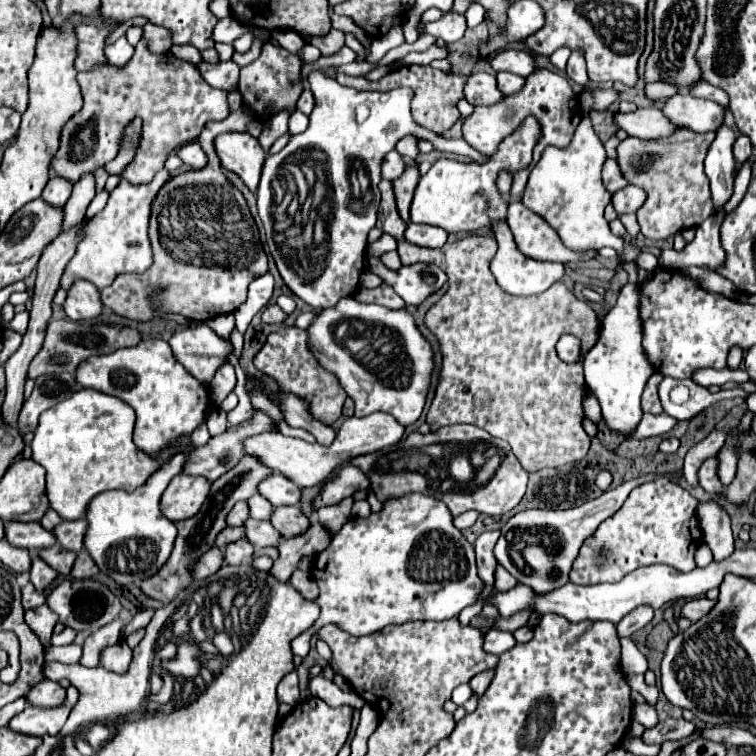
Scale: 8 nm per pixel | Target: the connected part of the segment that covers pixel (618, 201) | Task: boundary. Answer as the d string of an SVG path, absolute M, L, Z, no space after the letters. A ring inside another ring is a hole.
M626 186L616 194L612 194L612 204L618 216L636 214L644 202L646 202L646 192L638 186Z

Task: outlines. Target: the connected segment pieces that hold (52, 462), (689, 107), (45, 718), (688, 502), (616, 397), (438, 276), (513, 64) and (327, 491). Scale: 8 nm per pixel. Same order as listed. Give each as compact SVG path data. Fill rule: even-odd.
M78 390L70 398L62 400L58 406L46 410L40 418L40 424L34 432L34 440L30 444L32 448L32 460L44 466L46 470L46 496L50 502L50 508L56 510L62 520L78 520L84 518L90 500L104 492L120 488L124 492L134 492L146 478L156 472L162 462L152 460L150 456L144 456L132 442L132 430L134 430L134 410L122 402L120 398L102 394L98 390Z
M676 94L664 106L664 114L680 128L692 132L716 132L724 124L726 108L712 100L700 100L690 94Z
M26 706L20 714L16 714L10 722L8 728L18 732L18 734L26 734L26 736L44 736L44 734L58 734L58 730L64 726L68 714L70 714L70 706L58 706L54 710L42 710L38 706Z
M660 478L634 488L624 506L606 518L592 536L588 536L572 564L570 582L602 584L620 582L640 566L668 564L680 572L696 568L694 552L702 544L702 530L696 518L698 500L682 486Z
M626 284L618 294L616 304L610 308L610 312L602 322L598 342L584 356L582 362L586 384L598 398L602 406L602 416L606 418L608 426L618 434L630 432L640 422L644 414L640 408L640 396L644 384L654 372L654 368L646 362L640 340L642 340L642 322L638 318L638 286Z
M368 258L366 268L378 274L386 284L390 284L396 290L396 294L406 304L412 304L412 306L418 306L420 302L424 302L432 292L442 288L442 284L446 282L446 274L440 268L424 262L390 270L380 262L380 258Z
M500 50L498 54L492 54L488 58L478 56L478 60L486 60L496 72L512 72L520 76L528 76L534 72L536 64L534 58L526 50Z
M348 464L340 468L338 474L328 484L324 484L322 492L314 500L314 508L336 504L342 498L352 496L358 490L368 490L368 488L370 488L370 478L358 466Z

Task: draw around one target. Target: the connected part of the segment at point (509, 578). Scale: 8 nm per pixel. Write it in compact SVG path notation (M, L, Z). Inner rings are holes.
M498 564L496 566L496 572L494 572L494 588L496 590L510 590L510 586L516 586L516 578L502 566Z

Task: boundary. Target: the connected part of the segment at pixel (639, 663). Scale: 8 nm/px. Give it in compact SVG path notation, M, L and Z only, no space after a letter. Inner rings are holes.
M622 638L622 668L626 674L644 674L648 670L644 654L636 648L630 638Z

